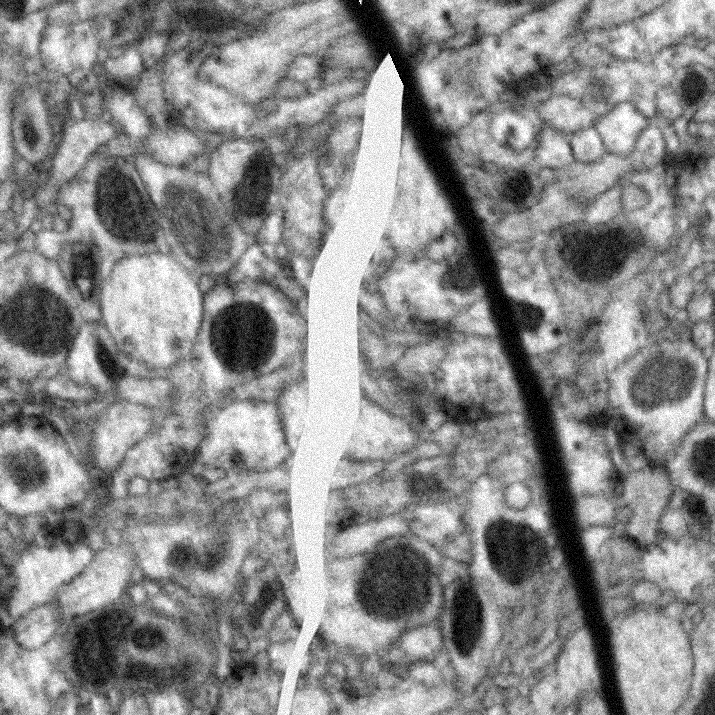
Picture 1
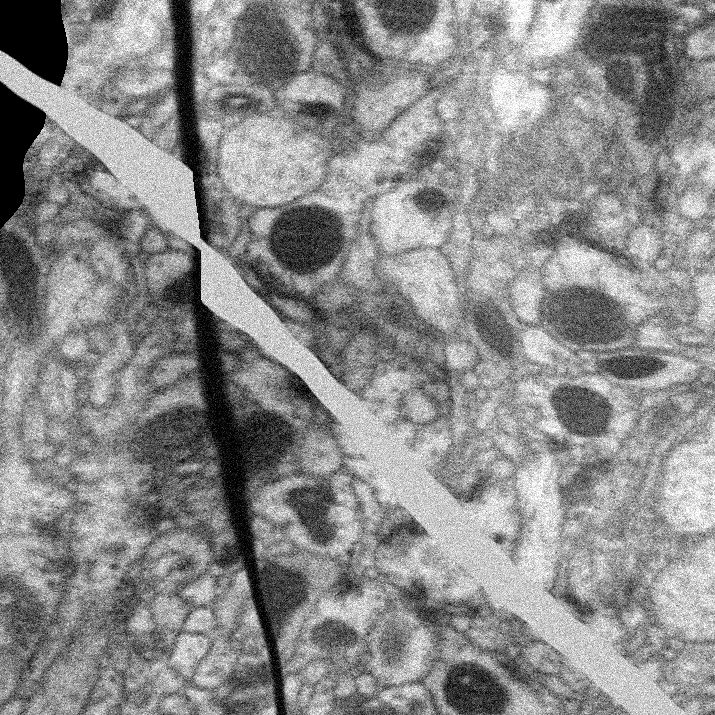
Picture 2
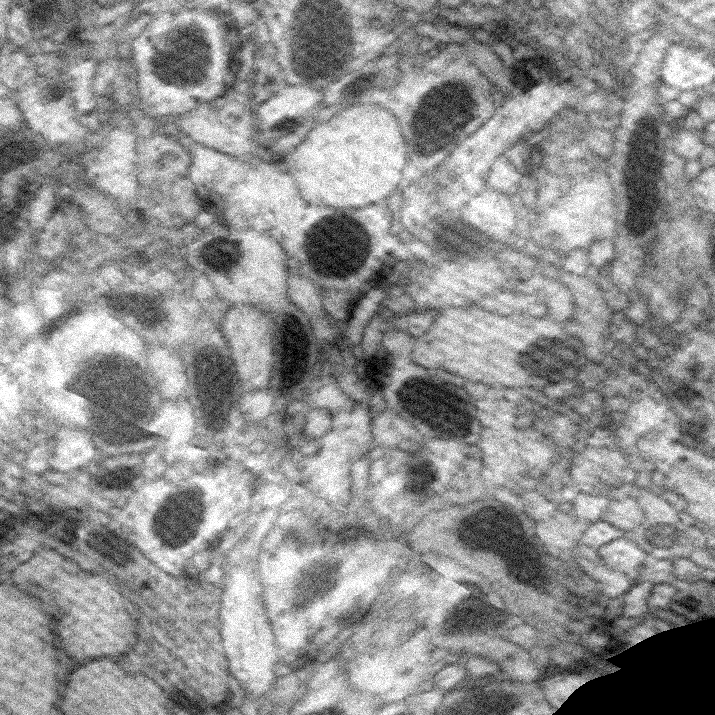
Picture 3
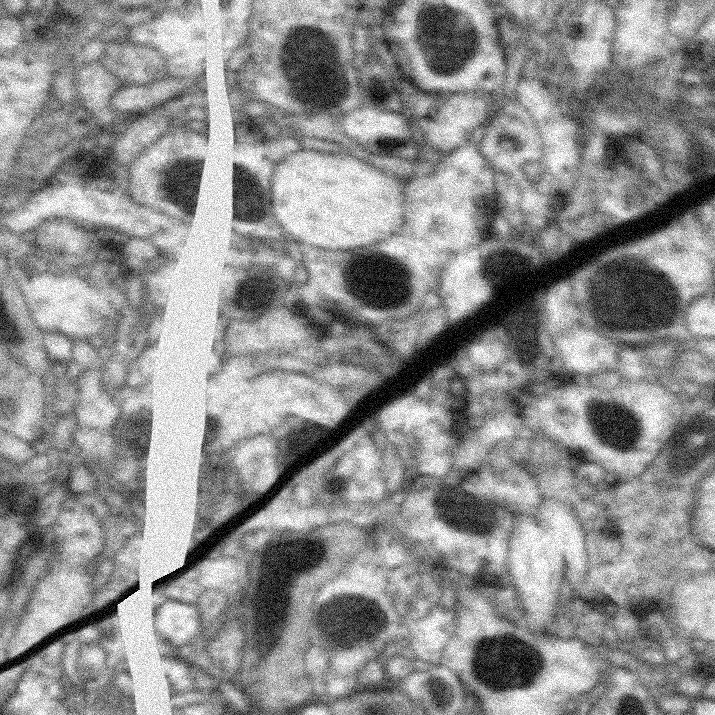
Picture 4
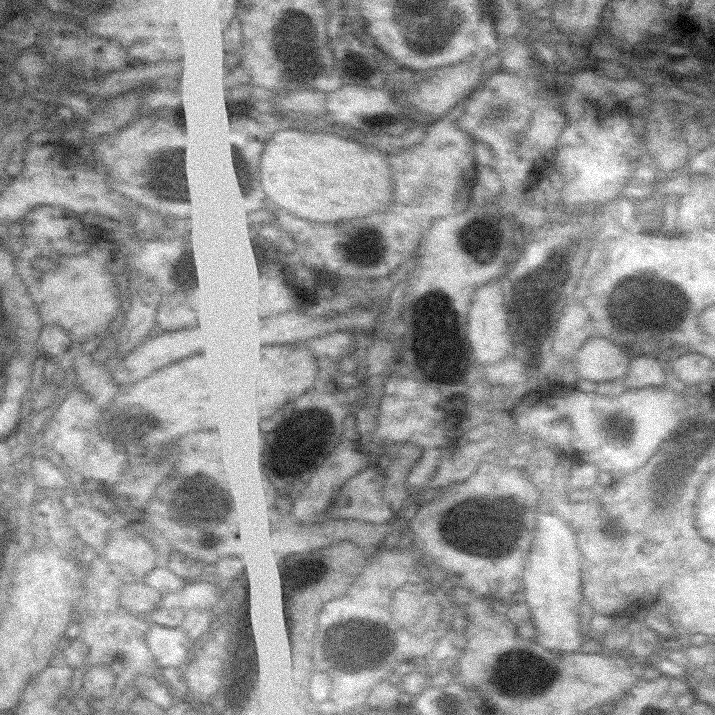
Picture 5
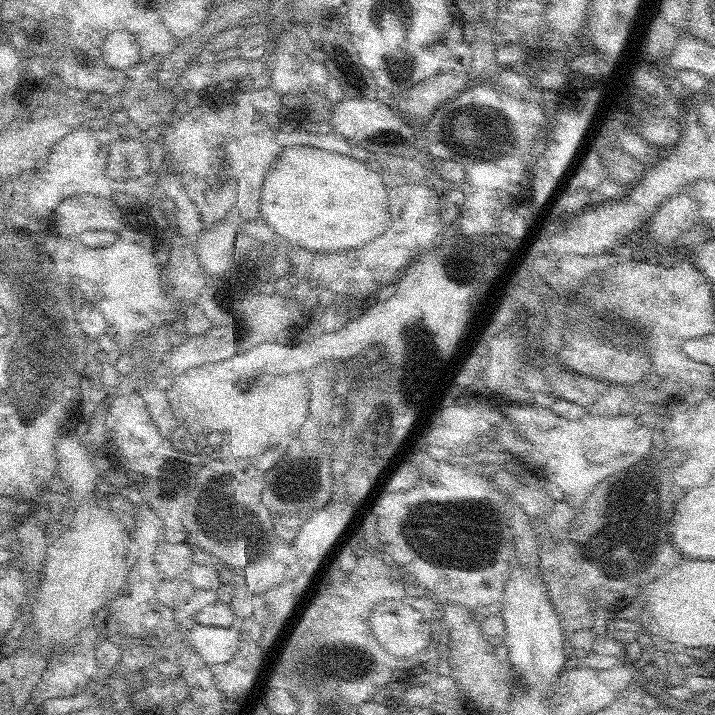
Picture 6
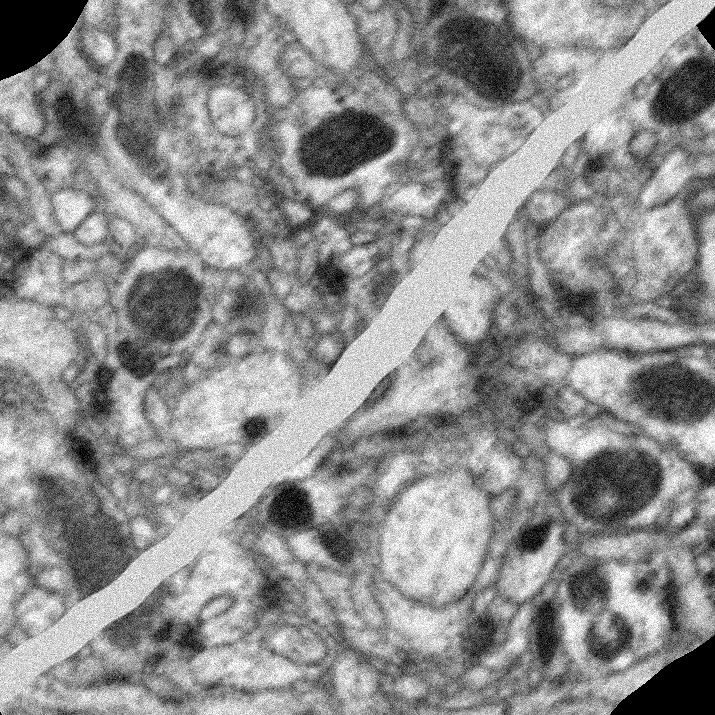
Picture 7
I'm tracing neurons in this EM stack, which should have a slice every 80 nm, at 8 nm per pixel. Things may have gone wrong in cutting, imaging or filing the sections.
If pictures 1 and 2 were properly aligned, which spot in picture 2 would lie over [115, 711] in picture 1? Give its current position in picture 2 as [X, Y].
[692, 26]

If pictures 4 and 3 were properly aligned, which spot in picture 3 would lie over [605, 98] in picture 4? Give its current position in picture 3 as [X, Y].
[49, 154]

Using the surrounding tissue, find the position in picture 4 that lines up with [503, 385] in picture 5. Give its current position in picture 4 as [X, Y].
[500, 371]

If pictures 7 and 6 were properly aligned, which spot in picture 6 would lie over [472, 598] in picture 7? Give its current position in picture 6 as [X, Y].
[315, 139]

